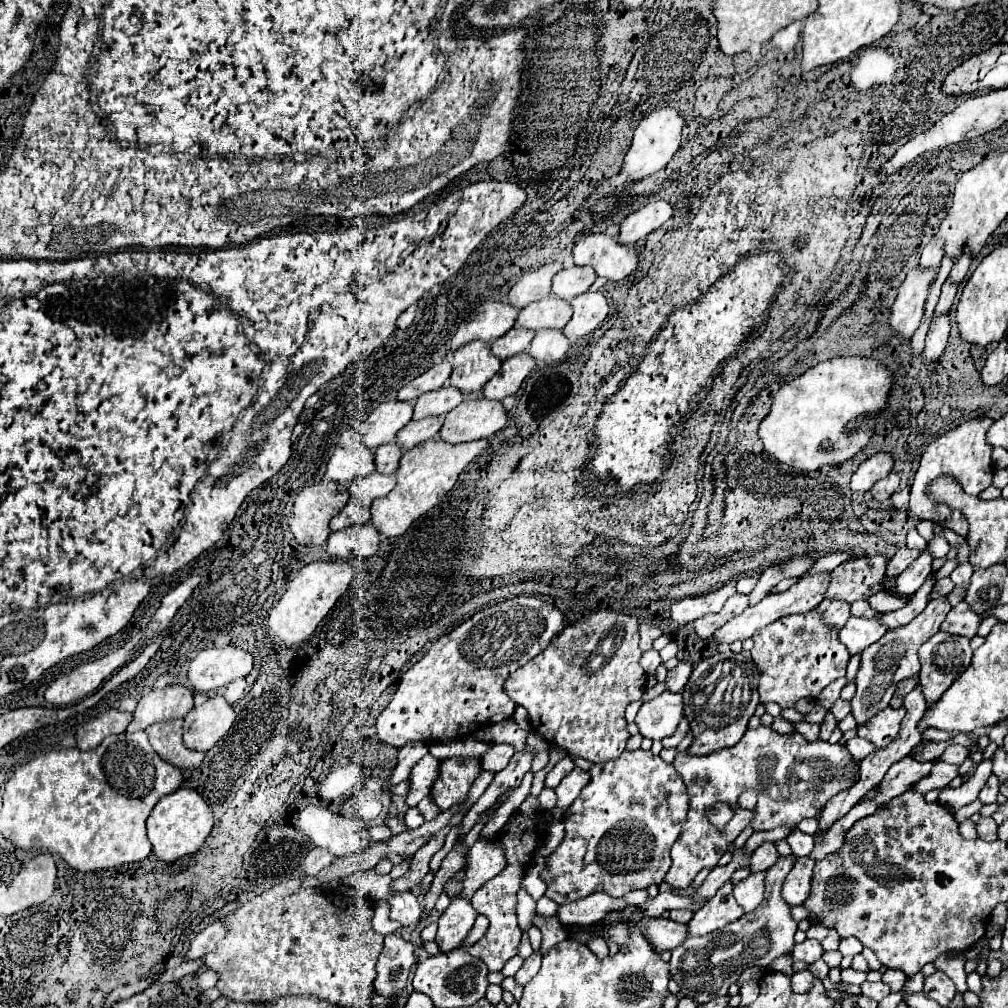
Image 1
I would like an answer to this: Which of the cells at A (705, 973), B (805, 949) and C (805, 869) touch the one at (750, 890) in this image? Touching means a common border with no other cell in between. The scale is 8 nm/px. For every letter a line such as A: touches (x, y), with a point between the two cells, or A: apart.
A: touches (763, 895)
B: apart
C: apart

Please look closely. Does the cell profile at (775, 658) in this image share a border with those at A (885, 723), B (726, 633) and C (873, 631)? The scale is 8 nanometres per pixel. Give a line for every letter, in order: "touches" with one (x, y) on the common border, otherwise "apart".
A: apart
B: touches (782, 617)
C: touches (842, 644)

